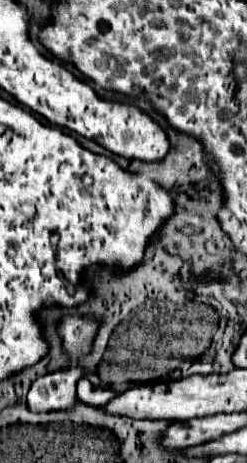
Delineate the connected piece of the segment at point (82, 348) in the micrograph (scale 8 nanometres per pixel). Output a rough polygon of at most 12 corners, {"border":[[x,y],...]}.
{"border":[[65,316],[63,346],[73,360],[91,352],[97,322]]}

